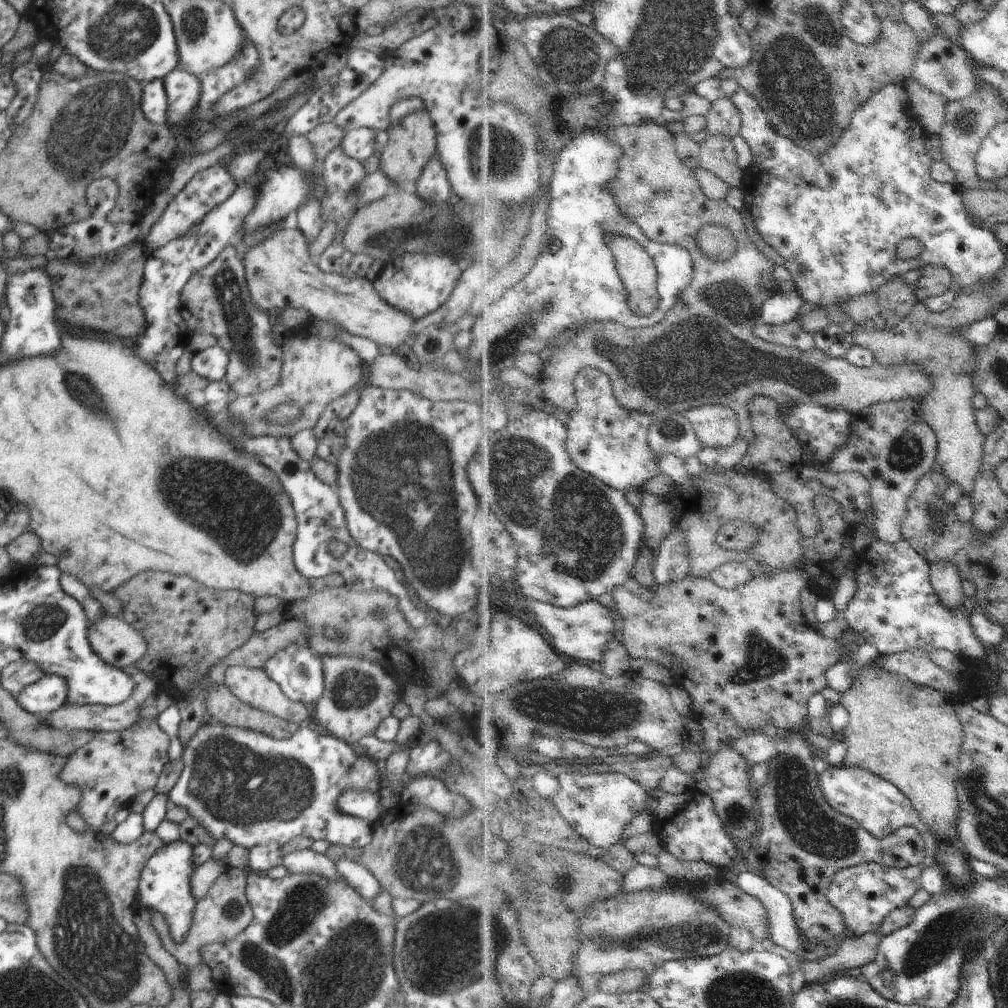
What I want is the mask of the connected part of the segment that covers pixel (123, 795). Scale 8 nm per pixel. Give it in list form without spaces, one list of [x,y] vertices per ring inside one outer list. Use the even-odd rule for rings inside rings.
[[[143,718],[121,731],[100,732],[92,742],[68,756],[68,770],[61,777],[67,783],[83,788],[78,811],[90,828],[98,830],[102,824],[114,820],[114,814],[127,807],[132,796],[156,786],[164,766],[169,762],[168,746],[170,738],[157,720]]]

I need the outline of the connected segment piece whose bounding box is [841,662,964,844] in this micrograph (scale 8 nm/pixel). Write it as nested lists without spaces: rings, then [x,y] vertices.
[[[872,662],[855,678],[853,687],[842,694],[841,703],[850,712],[850,723],[845,730],[849,748],[843,764],[861,766],[899,786],[923,814],[924,822],[929,824],[936,840],[954,844],[958,838],[960,814],[956,790],[957,764],[964,730],[952,697],[917,683],[908,675],[886,672],[882,666]]]

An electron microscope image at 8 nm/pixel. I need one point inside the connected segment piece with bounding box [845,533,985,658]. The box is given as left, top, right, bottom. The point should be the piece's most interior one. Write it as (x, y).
(895, 606)

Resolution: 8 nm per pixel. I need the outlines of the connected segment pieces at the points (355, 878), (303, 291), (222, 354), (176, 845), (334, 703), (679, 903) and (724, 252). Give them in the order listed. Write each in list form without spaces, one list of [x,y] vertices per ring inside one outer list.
[[[340,859],[336,864],[336,868],[348,878],[348,884],[358,893],[358,896],[363,901],[373,904],[381,890],[381,884],[376,877],[367,868],[348,859]]]
[[[280,228],[271,238],[268,237],[263,243],[256,245],[244,256],[245,277],[247,287],[254,304],[271,315],[282,312],[287,308],[304,309],[311,318],[329,321],[345,328],[348,332],[371,340],[383,348],[396,350],[398,346],[406,342],[411,335],[412,327],[417,319],[407,315],[403,310],[398,311],[390,306],[376,292],[372,282],[366,278],[349,279],[336,273],[325,273],[320,270],[316,259],[308,252],[308,242],[298,229]]]
[[[219,344],[194,354],[192,358],[192,372],[204,376],[208,381],[224,379],[228,365],[228,353]]]
[[[178,839],[159,848],[144,865],[138,880],[140,904],[148,910],[161,912],[169,922],[175,941],[183,941],[188,934],[193,916],[195,896],[192,894],[191,878],[195,871],[195,856],[190,843]]]
[[[326,655],[322,660],[324,690],[315,705],[316,718],[322,728],[348,745],[374,735],[378,725],[402,700],[403,687],[397,678],[387,674],[377,662],[356,655]]]
[[[650,887],[636,891],[622,889],[615,897],[592,903],[579,920],[581,947],[573,968],[573,974],[585,990],[586,998],[601,989],[601,982],[608,975],[626,971],[646,971],[653,975],[668,961],[711,957],[731,948],[733,929],[721,914],[712,907],[695,901],[692,889],[682,887]]]
[[[722,225],[704,226],[698,235],[698,242],[712,259],[722,262],[734,258],[740,248],[737,236]]]

